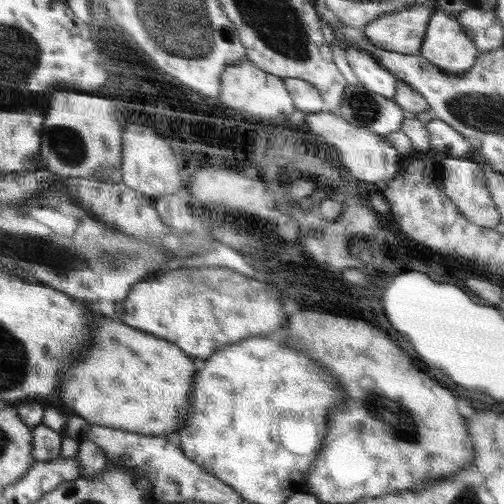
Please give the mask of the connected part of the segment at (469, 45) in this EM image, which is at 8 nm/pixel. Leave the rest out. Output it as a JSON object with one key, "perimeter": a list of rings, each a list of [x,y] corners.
{"perimeter":[[[436,9],[431,15],[420,55],[446,73],[470,70],[481,52],[455,16]]]}

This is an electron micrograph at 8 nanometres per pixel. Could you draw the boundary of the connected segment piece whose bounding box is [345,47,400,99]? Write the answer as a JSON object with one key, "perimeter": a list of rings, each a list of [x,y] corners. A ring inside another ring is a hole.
{"perimeter":[[[348,47],[345,49],[348,64],[351,66],[358,82],[367,90],[392,99],[400,84],[395,74],[377,63],[371,53],[363,49]]]}

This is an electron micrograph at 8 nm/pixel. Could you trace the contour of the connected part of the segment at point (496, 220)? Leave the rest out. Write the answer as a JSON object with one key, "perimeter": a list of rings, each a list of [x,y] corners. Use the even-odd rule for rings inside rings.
{"perimeter":[[[469,157],[448,158],[441,163],[439,175],[443,178],[444,192],[454,202],[462,216],[482,228],[495,229],[501,223],[500,213],[486,188],[484,166]]]}

